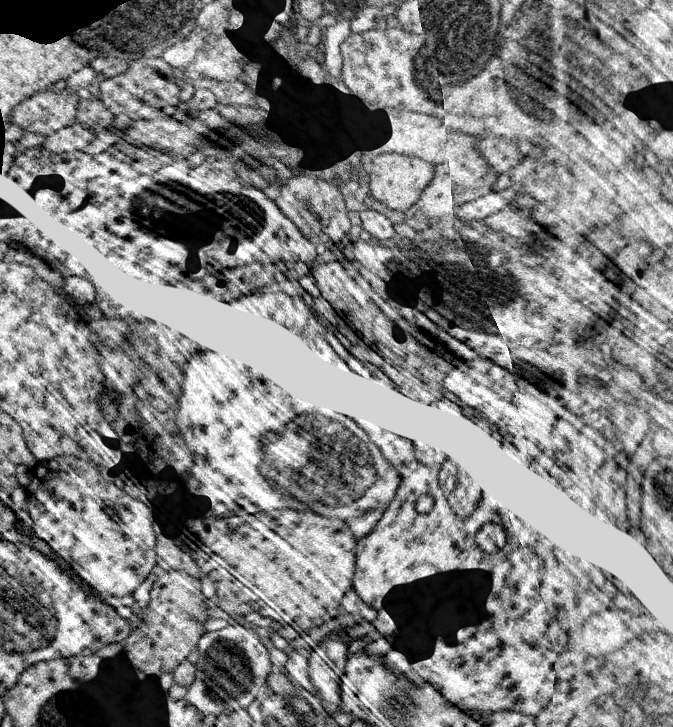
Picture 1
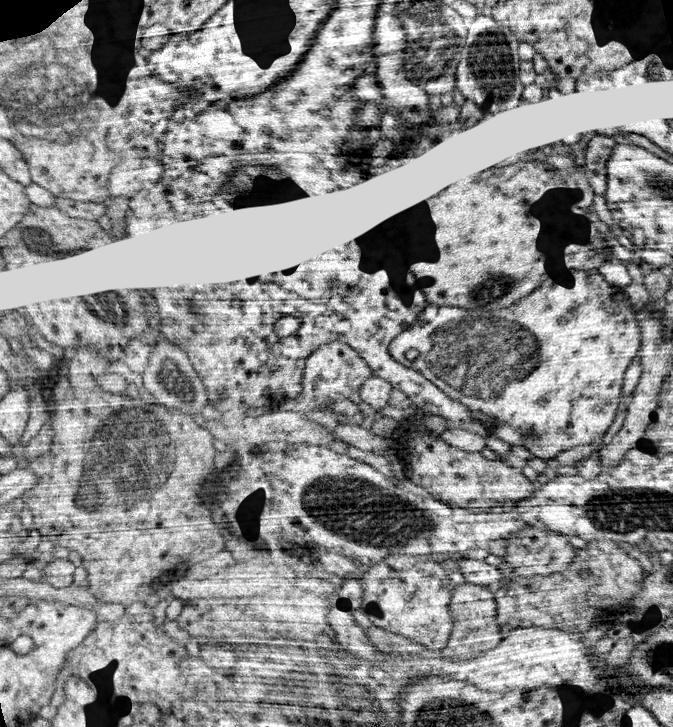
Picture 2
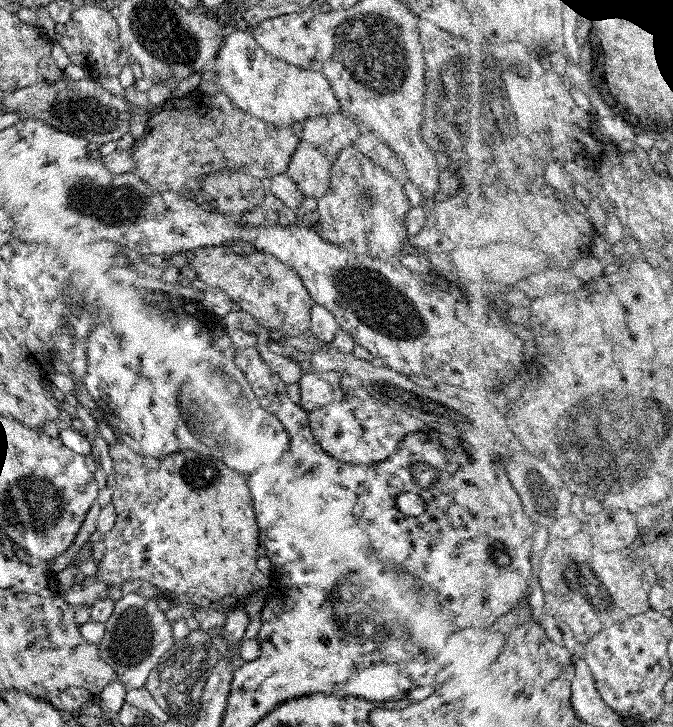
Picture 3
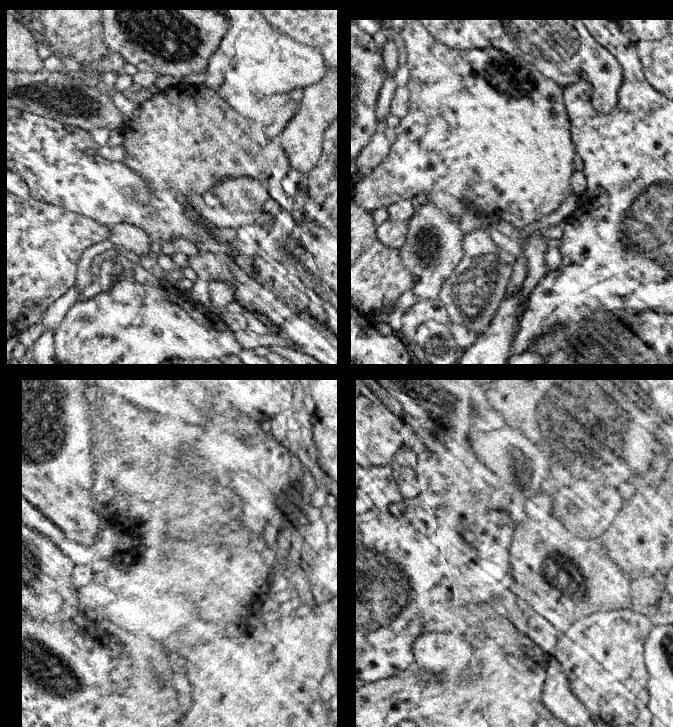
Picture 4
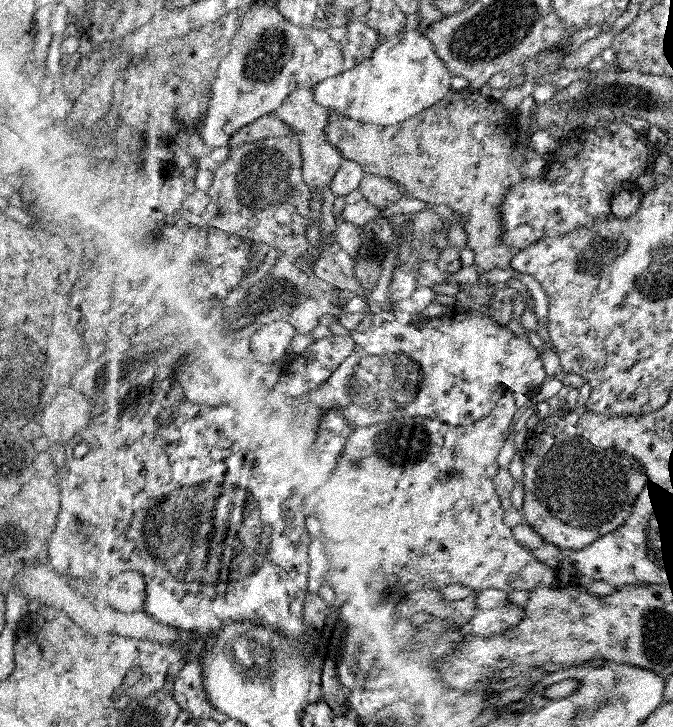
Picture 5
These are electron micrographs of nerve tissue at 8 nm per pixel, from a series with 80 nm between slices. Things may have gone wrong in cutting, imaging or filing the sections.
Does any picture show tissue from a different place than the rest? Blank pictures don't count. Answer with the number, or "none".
none

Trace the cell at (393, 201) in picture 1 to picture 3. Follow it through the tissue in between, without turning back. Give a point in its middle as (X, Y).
(310, 169)

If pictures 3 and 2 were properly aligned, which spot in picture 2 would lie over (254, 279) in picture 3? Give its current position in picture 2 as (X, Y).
(484, 485)

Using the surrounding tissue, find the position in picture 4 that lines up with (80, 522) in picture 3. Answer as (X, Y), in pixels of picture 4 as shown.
(372, 113)

